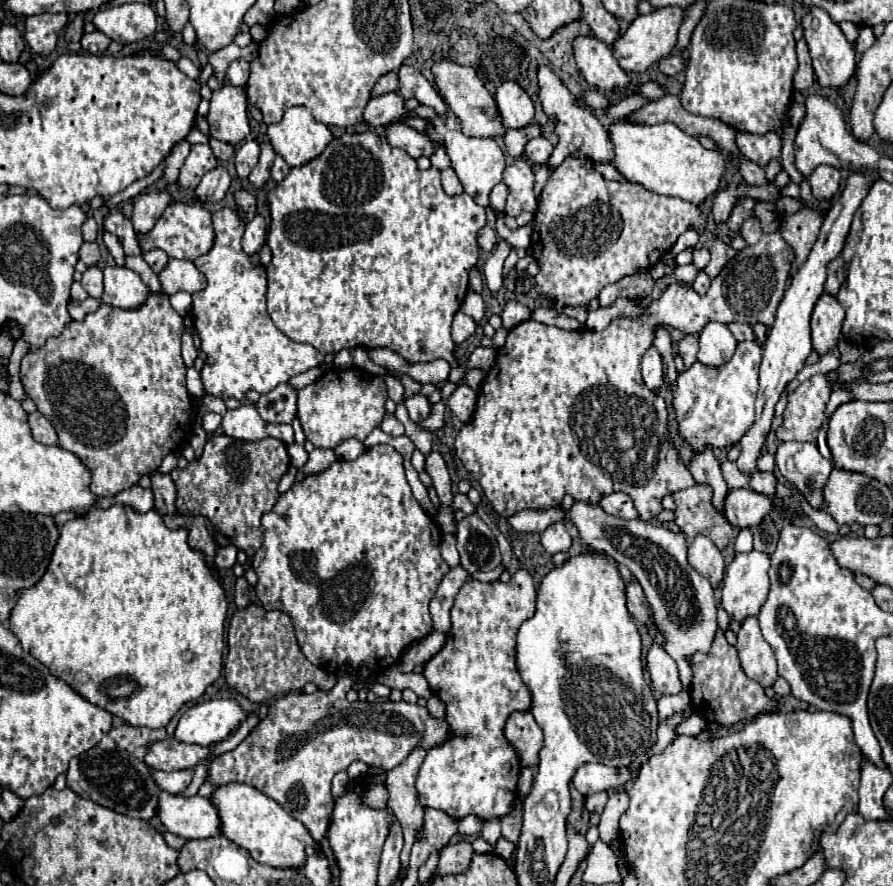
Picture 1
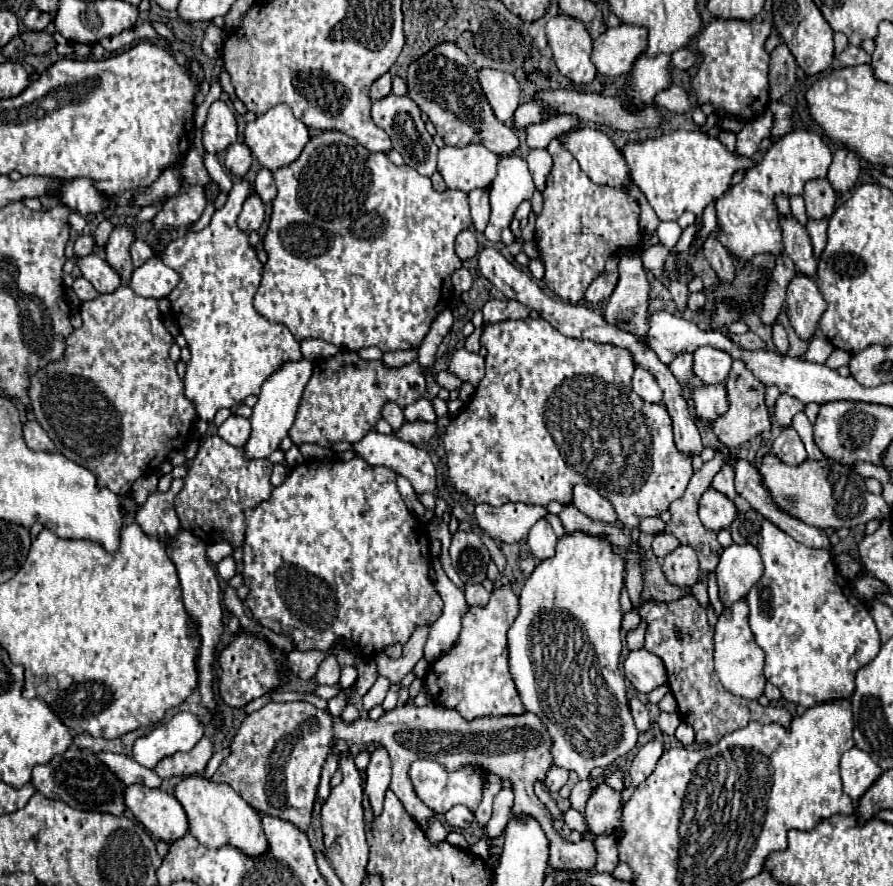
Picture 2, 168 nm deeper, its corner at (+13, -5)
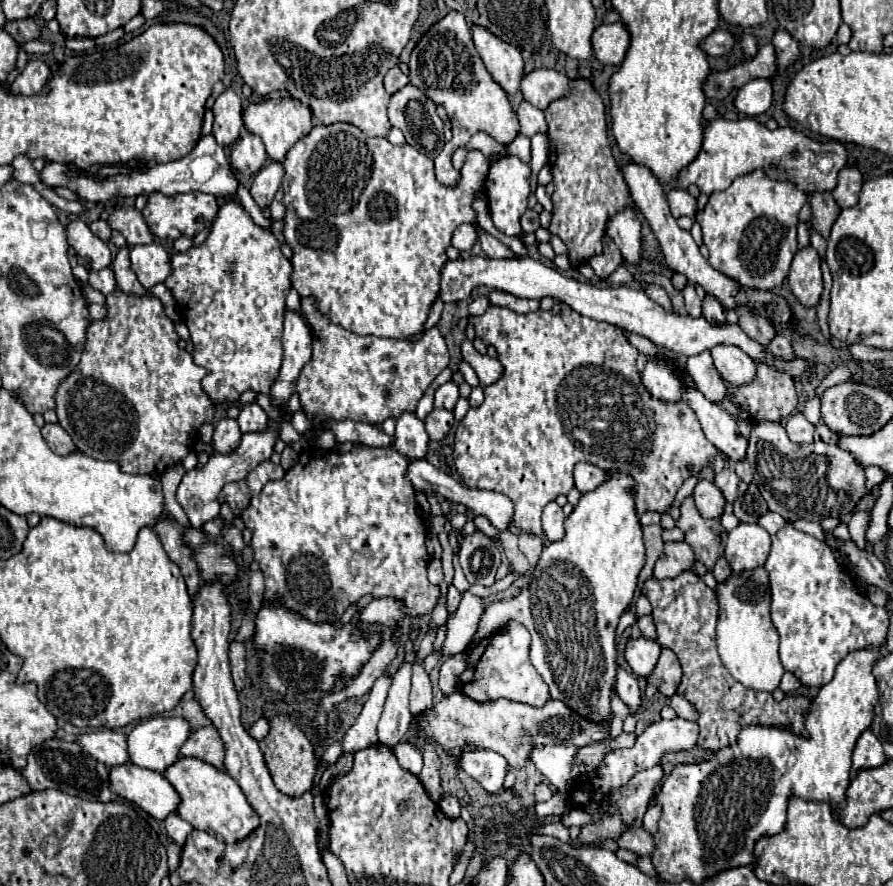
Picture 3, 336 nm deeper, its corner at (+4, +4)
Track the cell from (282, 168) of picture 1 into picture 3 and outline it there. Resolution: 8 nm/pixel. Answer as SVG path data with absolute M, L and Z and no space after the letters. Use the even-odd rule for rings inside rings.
M282 187L276 191L276 197L274 197L274 201L272 201L272 205L270 205L270 213L272 213L272 219L284 219L284 203L282 203L282 197L284 197L284 193L282 193Z

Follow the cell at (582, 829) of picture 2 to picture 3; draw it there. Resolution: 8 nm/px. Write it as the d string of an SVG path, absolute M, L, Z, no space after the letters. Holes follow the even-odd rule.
M630 827L626 829L618 839L616 839L618 847L622 849L628 849L636 855L640 855L640 849L646 849L644 855L650 855L650 849L654 849L654 841L650 837L650 833L642 827Z

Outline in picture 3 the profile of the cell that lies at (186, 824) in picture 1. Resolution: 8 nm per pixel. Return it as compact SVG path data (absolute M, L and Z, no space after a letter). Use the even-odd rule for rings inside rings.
M126 763L110 769L110 789L136 803L154 819L164 821L180 807L180 795L162 773Z

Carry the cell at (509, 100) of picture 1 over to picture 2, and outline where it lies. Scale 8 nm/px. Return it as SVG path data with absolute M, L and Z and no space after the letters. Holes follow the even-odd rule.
M481 68L479 84L501 122L509 122L519 106L519 84L511 72Z

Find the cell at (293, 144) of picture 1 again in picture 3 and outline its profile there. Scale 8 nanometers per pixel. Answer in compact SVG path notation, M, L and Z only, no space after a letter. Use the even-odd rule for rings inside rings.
M282 97L282 99L268 99L264 103L250 103L244 109L244 125L248 131L252 131L254 135L258 135L264 145L266 145L266 153L272 161L284 161L288 149L300 141L302 137L306 137L312 131L312 113L306 105L302 105L298 99L292 97Z

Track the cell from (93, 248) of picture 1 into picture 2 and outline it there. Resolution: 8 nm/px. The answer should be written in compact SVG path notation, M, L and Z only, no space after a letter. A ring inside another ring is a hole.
M83 234L83 236L79 236L77 242L75 242L75 258L91 254L93 248L95 248L95 240L93 240L91 234Z

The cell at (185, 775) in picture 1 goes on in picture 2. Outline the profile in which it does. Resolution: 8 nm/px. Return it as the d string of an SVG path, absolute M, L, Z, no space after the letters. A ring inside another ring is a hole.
M97 752L97 758L101 758L101 762L105 762L105 766L109 766L109 770L113 770L113 774L117 774L123 784L145 784L149 788L159 788L161 784L161 778L153 770L137 764L129 756L115 752Z

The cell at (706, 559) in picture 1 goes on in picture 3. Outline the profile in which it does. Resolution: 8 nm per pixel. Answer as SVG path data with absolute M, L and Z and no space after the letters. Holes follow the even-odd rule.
M666 543L664 545L664 555L658 559L654 567L654 577L656 579L674 579L684 571L690 571L696 563L694 549L686 543Z

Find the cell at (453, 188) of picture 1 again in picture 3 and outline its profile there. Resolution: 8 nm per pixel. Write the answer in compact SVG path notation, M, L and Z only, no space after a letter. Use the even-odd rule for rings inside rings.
M448 13L430 31L426 31L426 35L414 47L408 65L410 65L408 77L412 85L424 91L426 97L430 97L436 105L442 103L452 123L454 137L444 145L442 153L434 159L436 179L440 183L456 185L460 173L452 167L450 157L454 149L468 143L468 139L474 133L484 131L492 139L496 139L500 145L510 145L520 135L520 123L518 123L516 113L512 111L508 95L492 79L482 59L478 57L474 41L472 41L472 31L466 19L462 17L462 13Z

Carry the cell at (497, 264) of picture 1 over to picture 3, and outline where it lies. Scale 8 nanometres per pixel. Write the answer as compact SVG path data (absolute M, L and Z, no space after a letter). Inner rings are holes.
M514 155L500 157L496 163L490 165L490 173L486 177L486 197L488 197L488 209L492 215L492 221L498 231L504 235L520 235L520 217L528 209L526 199L530 193L530 179L532 179L532 167L530 163L520 161Z

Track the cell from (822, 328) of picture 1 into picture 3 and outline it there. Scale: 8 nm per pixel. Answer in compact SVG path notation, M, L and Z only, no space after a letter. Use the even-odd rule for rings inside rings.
M804 247L794 255L794 261L788 271L788 283L792 293L804 307L818 307L824 285L822 285L822 271L820 271L820 255L814 247Z

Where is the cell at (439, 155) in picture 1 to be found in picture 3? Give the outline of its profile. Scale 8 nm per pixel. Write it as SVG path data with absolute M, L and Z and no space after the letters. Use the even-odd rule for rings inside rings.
M406 85L402 87L400 91L396 91L392 97L390 97L390 103L388 103L388 119L392 123L392 127L398 127L406 141L416 149L420 151L422 155L430 157L430 159L436 159L438 153L444 149L444 129L442 129L442 119L436 115L436 105L414 85Z

